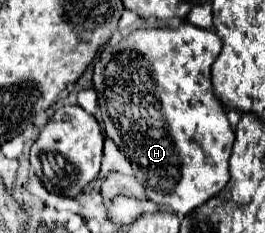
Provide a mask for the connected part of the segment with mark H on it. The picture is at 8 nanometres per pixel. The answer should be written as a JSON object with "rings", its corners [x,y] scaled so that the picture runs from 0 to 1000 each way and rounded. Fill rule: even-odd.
{"rings":[[[687,94],[664,120],[558,120],[558,129],[506,129],[491,137],[468,172],[453,172],[438,197],[408,197],[362,283],[355,283],[355,386],[370,395],[370,455],[385,481],[385,524],[392,524],[392,558],[408,575],[408,592],[423,592],[438,609],[438,627],[453,635],[453,652],[491,687],[498,721],[506,721],[506,755],[513,773],[551,807],[551,833],[574,867],[589,867],[596,884],[649,901],[664,918],[709,918],[732,893],[747,893],[755,876],[770,876],[785,850],[800,850],[808,833],[823,833],[868,773],[860,747],[860,678],[868,678],[868,644],[875,644],[875,609],[883,609],[883,567],[860,532],[853,506],[853,472],[830,446],[830,429],[800,403],[800,352],[792,352],[792,300],[808,258],[823,249],[838,215],[838,172],[823,163],[823,146],[808,129],[762,129],[725,112],[717,94]],[[438,232],[491,232],[483,258],[445,258]]]}

